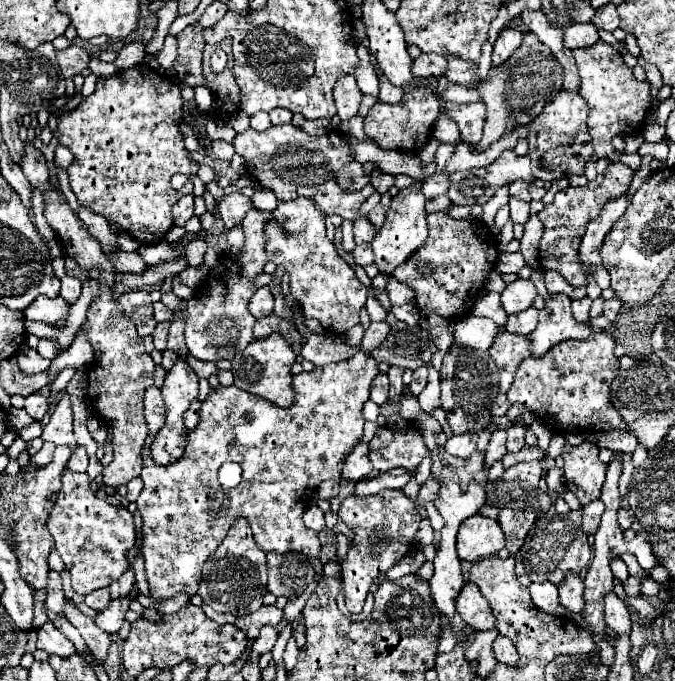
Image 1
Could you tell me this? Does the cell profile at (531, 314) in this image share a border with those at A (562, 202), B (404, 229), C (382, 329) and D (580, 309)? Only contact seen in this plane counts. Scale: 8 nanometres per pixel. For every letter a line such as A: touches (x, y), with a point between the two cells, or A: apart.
A: apart
B: apart
C: apart
D: apart

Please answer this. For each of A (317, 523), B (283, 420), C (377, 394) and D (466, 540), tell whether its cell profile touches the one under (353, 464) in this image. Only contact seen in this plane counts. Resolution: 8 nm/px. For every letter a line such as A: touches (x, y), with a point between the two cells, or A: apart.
A: apart
B: touches (344, 458)
C: apart
D: apart

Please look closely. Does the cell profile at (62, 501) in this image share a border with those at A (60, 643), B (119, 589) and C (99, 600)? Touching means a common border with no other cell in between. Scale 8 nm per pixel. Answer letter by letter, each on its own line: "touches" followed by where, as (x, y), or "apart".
A: apart
B: touches (118, 577)
C: touches (95, 590)

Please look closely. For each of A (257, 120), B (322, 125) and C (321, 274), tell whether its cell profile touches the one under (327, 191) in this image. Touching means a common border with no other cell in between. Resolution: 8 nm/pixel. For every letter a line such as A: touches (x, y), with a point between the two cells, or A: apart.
A: touches (260, 131)
B: touches (307, 132)
C: touches (307, 197)

